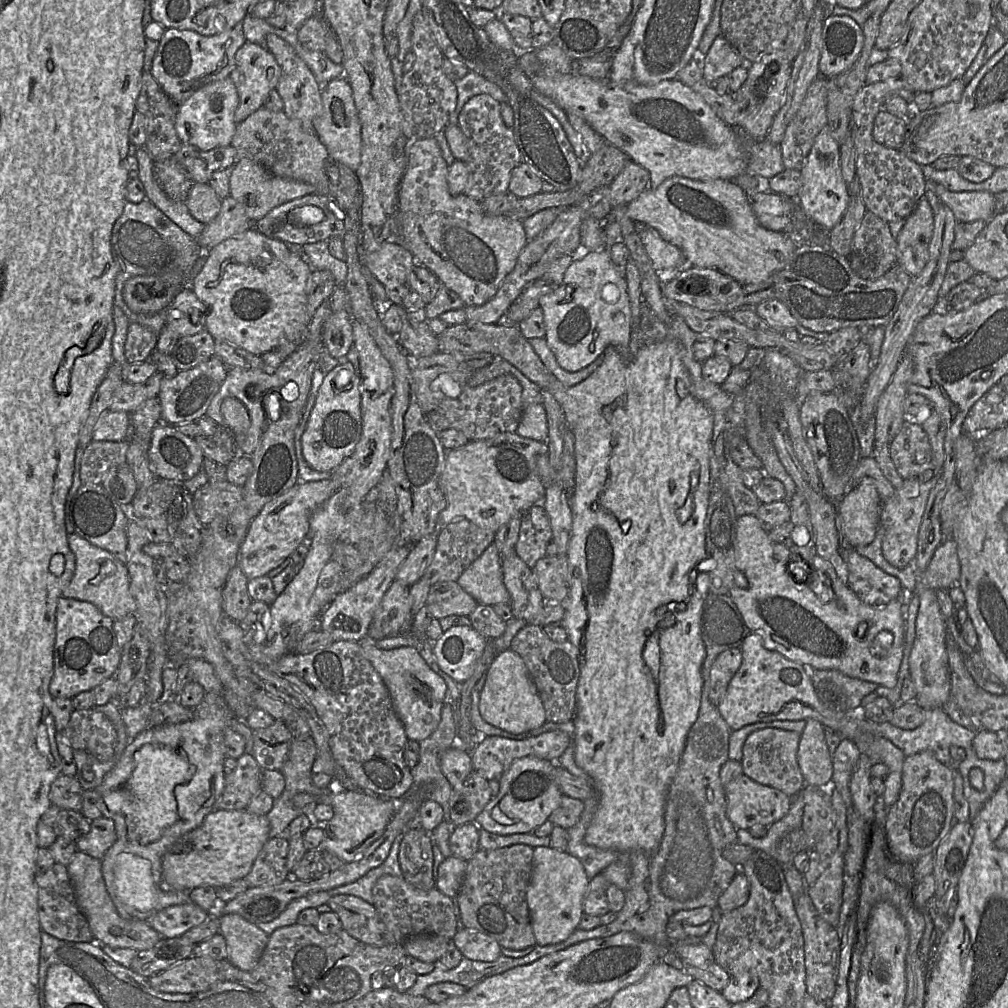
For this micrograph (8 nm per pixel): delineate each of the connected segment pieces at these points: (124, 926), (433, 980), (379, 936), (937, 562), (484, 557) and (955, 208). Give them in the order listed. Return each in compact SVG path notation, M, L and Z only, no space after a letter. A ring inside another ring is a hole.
M77 850L67 868L76 895L76 903L85 915L94 939L99 944L142 951L153 948L162 939L162 935L147 921L125 919L119 914L106 889L100 859Z
M535 945L532 953L523 959L514 959L501 955L493 962L482 962L470 960L463 957L459 965L453 969L447 969L444 966L437 965L429 974L418 975L415 984L405 993L411 996L424 996L426 989L439 982L453 982L466 987L474 987L486 978L501 974L514 967L531 964L539 958L556 952L556 946Z
M347 894L335 895L327 904L339 917L342 929L350 936L376 947L397 943L373 904Z
M952 538L945 539L936 548L926 570L918 575L915 594L920 589L950 589L960 578L957 546Z
M494 543L463 571L457 582L477 603L494 606L510 601L503 580L500 554Z
M926 179L926 189L933 190L954 213L958 222L989 222L996 214L995 196L989 191L951 192L943 185Z

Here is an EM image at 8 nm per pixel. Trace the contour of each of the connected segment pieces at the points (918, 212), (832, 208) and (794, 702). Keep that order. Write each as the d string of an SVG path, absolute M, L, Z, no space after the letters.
M923 196L896 236L897 263L911 276L918 275L928 262L933 229L934 211Z
M827 125L817 135L801 168L802 185L796 200L804 213L821 229L829 232L842 218L849 203L849 187L840 166L840 144L830 135Z
M751 632L741 645L743 661L732 677L724 698L718 704L717 710L731 731L746 725L774 720L815 719L824 728L838 730L843 727L842 720L863 719L864 709L848 709L835 711L827 707L819 698L810 670L810 665L793 661L783 654L768 650L763 645L760 633Z

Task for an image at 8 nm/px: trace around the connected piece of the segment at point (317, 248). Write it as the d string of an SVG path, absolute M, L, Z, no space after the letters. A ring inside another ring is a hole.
M327 241L307 243L301 246L300 250L313 269L330 271L336 285L345 283L348 271L347 264L330 254Z

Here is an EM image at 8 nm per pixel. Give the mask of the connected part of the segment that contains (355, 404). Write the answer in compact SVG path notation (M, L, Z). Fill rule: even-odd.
M345 356L339 363L323 374L314 406L302 435L302 454L307 463L317 471L332 471L355 449L362 432L361 376L354 372L353 365ZM342 370L348 370L351 379L349 390L338 390L335 378Z

